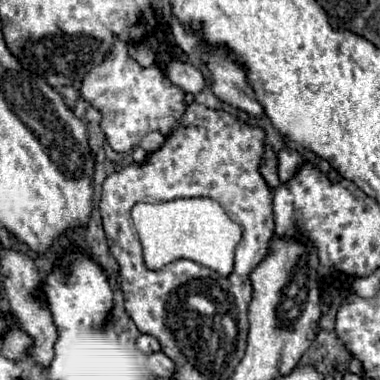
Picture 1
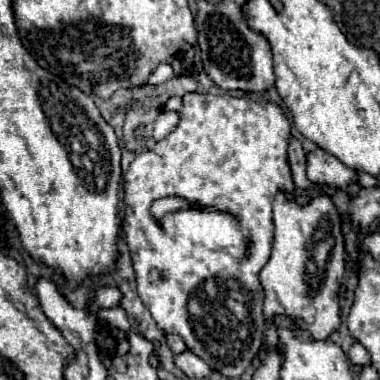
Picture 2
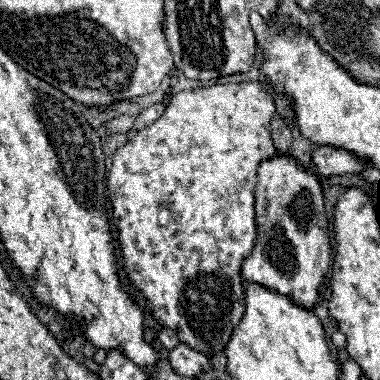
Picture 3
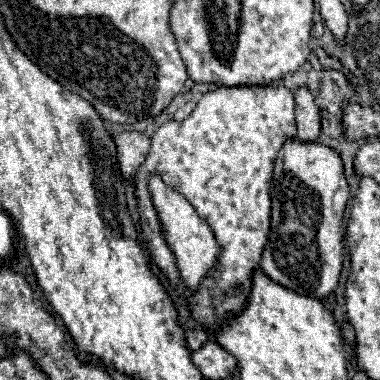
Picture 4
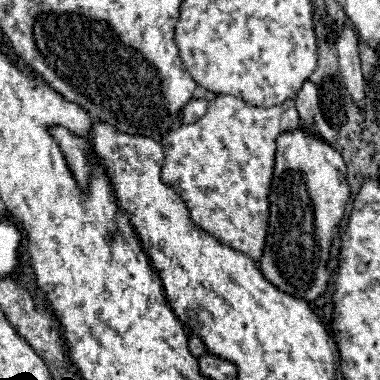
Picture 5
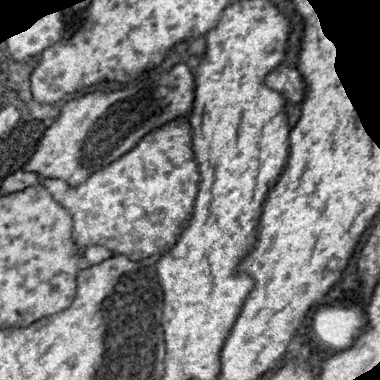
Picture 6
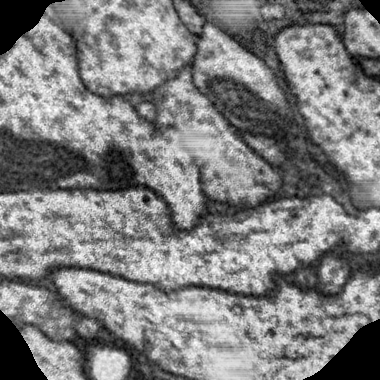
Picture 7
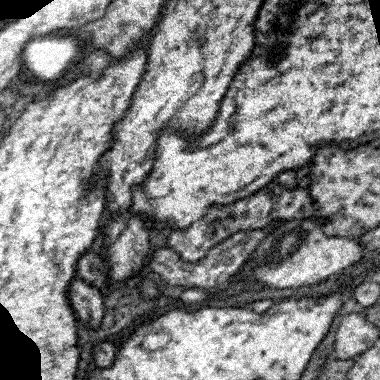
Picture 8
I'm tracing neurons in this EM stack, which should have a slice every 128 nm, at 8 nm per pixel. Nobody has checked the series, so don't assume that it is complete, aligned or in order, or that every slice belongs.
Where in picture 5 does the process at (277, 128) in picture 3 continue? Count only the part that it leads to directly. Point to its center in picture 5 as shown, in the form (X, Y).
(309, 107)

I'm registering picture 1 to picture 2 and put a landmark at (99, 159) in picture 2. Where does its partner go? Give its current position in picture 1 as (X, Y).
(81, 160)

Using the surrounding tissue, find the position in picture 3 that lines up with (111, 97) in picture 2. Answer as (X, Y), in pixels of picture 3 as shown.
(90, 94)

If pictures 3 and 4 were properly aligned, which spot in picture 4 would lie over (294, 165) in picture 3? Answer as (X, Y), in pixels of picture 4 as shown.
(314, 172)

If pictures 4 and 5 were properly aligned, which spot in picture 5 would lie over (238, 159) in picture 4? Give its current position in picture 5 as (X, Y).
(241, 169)

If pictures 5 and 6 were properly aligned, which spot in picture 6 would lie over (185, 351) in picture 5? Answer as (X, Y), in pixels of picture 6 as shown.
(306, 125)

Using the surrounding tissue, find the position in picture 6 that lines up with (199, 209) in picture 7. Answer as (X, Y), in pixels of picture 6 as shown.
(195, 207)

